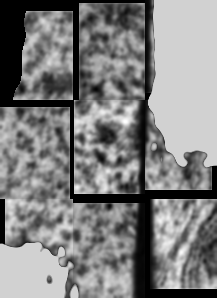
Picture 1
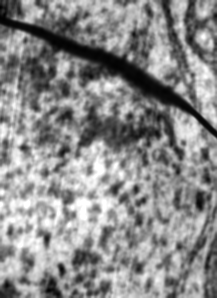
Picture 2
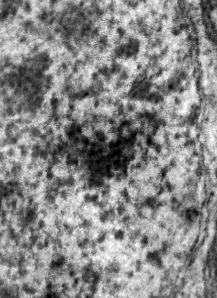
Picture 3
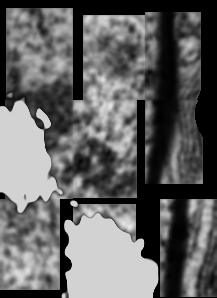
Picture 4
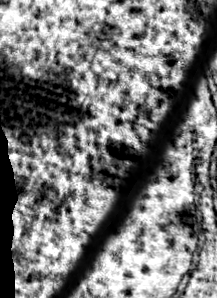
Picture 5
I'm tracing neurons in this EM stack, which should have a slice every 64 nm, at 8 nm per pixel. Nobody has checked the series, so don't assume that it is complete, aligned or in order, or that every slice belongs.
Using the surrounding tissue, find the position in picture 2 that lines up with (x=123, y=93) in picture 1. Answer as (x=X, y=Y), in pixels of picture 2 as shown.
(x=83, y=88)

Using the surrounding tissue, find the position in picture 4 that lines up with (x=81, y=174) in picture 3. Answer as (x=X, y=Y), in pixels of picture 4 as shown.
(x=94, y=191)

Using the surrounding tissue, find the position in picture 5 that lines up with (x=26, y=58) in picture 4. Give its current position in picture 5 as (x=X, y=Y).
(x=25, y=49)

